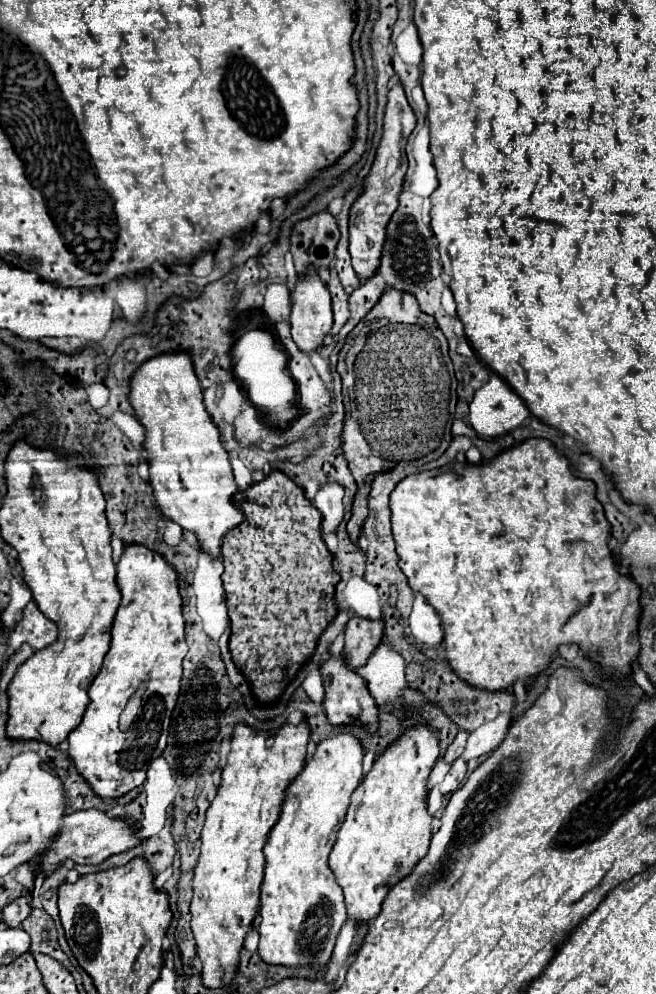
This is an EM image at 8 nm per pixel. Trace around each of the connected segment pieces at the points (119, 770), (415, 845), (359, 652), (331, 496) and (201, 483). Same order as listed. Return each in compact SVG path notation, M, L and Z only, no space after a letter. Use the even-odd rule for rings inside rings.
M125 544L123 554L117 562L117 584L123 594L119 612L111 628L111 648L103 660L97 678L89 686L89 706L81 724L69 734L69 758L73 758L79 774L91 784L93 792L101 798L119 798L143 784L145 772L157 756L163 754L167 744L167 732L171 722L171 712L181 688L181 662L187 654L185 642L185 620L183 620L183 598L179 594L179 574L165 560L163 554L149 550L143 544ZM149 680L143 694L139 714L135 722L127 728L119 728L119 714L123 712L129 696Z
M417 722L379 754L351 794L345 822L329 854L329 866L343 888L349 918L357 922L375 918L393 884L405 878L413 864L425 856L433 836L433 816L427 810L427 778L437 758L439 730L427 722Z
M353 616L347 626L345 626L345 660L351 664L351 668L359 668L365 664L373 648L381 642L383 638L383 620L369 620L361 616Z
M325 482L319 488L313 504L323 514L323 534L337 530L337 526L341 524L343 514L345 514L345 510L343 510L343 486L337 482Z
M165 352L145 360L129 380L129 402L135 410L137 420L145 428L143 448L147 452L149 462L149 484L153 486L153 494L159 508L183 530L193 532L203 550L207 550L211 556L219 556L223 536L231 528L241 524L243 512L237 506L233 506L233 494L239 488L233 480L229 454L221 442L219 428L203 404L201 382L195 376L189 352Z

